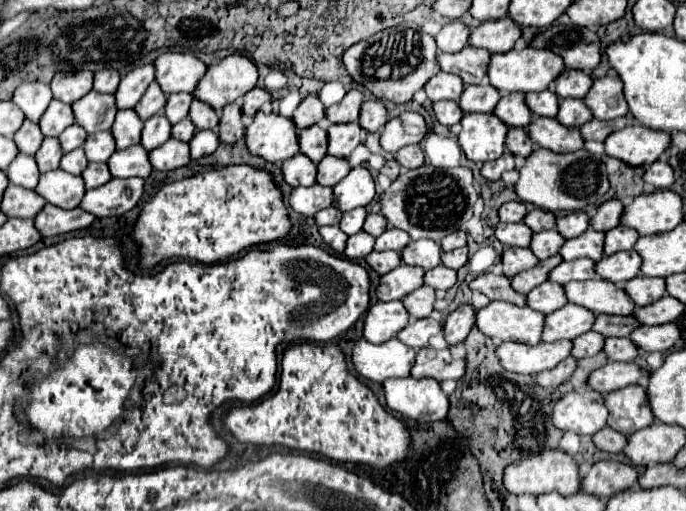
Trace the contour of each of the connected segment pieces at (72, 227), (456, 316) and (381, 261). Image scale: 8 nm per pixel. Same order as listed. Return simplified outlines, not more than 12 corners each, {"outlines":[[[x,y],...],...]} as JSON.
{"outlines":[[[50,203],[34,217],[42,237],[84,229],[94,217]],[[462,305],[448,315],[448,347],[462,343],[474,325],[476,311]],[[372,251],[366,263],[384,275],[400,265],[396,251]]]}

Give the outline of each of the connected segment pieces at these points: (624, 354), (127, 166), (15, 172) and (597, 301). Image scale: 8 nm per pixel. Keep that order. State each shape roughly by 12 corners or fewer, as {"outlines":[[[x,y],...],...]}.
{"outlines":[[[606,339],[608,361],[632,361],[638,349],[630,339]],[[142,145],[112,153],[110,175],[146,179],[152,171]],[[18,155],[10,165],[10,183],[34,189],[40,179],[36,161]],[[604,279],[564,285],[570,303],[596,315],[630,315],[626,291]]]}

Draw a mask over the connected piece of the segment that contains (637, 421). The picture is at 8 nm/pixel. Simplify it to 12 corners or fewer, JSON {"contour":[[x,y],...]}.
{"contour":[[640,385],[606,393],[608,427],[626,437],[654,423]]}

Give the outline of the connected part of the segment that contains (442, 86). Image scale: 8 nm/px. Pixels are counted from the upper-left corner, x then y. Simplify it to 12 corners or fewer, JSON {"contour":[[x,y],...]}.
{"contour":[[444,71],[434,75],[424,91],[430,101],[458,101],[464,85]]}

